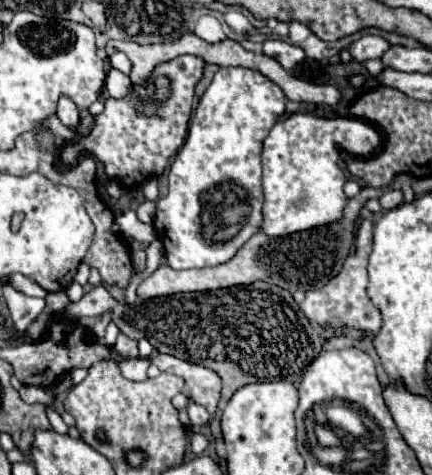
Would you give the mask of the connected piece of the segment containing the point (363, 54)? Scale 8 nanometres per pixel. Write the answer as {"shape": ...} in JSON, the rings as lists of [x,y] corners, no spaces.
{"shape":[[[366,35],[366,37],[360,37],[358,41],[354,41],[354,43],[348,47],[348,51],[350,51],[350,55],[352,55],[356,61],[364,63],[364,61],[368,61],[368,59],[380,59],[382,53],[384,53],[388,47],[390,47],[390,45],[388,45],[382,37],[378,37],[378,35]]]}

